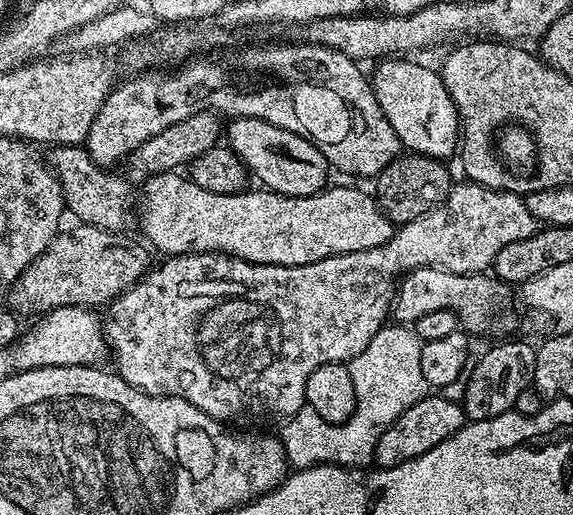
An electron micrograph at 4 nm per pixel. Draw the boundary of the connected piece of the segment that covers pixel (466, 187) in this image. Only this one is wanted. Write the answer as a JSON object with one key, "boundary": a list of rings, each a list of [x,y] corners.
{"boundary":[[[461,180],[461,183],[450,185],[448,194],[444,199],[432,206],[423,216],[419,216],[410,222],[400,223],[394,229],[392,236],[383,244],[375,248],[363,248],[357,252],[346,254],[333,254],[330,258],[324,258],[311,264],[302,266],[264,266],[258,262],[245,262],[241,258],[235,258],[228,254],[178,254],[164,259],[162,266],[154,265],[148,274],[145,274],[129,290],[123,291],[119,297],[108,303],[103,314],[103,329],[105,341],[111,351],[111,362],[115,365],[115,372],[127,384],[131,384],[137,390],[145,394],[163,396],[164,398],[182,398],[195,408],[207,412],[207,416],[218,420],[225,418],[237,418],[240,414],[283,414],[290,416],[305,405],[305,385],[315,372],[323,364],[332,362],[348,363],[357,353],[363,352],[368,342],[382,326],[386,325],[391,314],[391,307],[395,297],[395,283],[411,270],[422,270],[425,266],[433,266],[436,270],[450,270],[456,274],[475,274],[485,272],[493,265],[493,260],[499,248],[515,240],[521,240],[537,233],[539,223],[531,212],[527,212],[527,206],[522,195],[508,190],[492,190],[481,186],[478,182]]]}

